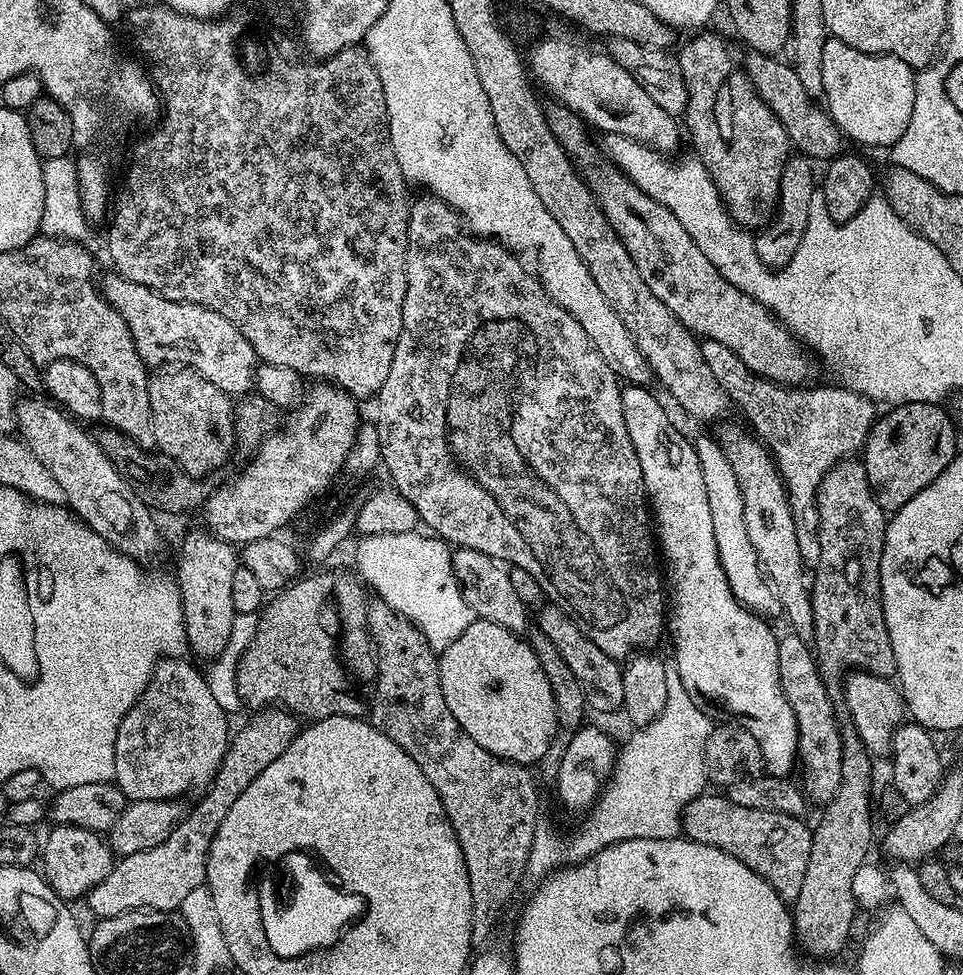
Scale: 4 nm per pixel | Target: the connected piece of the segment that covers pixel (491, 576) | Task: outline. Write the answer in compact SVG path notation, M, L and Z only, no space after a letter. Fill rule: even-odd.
M456 548L452 554L452 569L456 580L460 583L460 589L466 602L479 619L494 622L517 634L529 631L528 613L530 613L530 608L517 597L510 582L509 565L505 561L494 558L490 554L482 554L478 550Z

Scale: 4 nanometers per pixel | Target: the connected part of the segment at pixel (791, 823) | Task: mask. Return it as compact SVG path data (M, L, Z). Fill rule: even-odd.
M705 794L694 798L684 808L682 832L689 840L701 840L718 850L738 858L750 870L754 870L785 902L795 902L806 878L806 866L810 866L810 846L813 829L804 825L799 816L774 813L771 810L754 810L738 806L727 795Z

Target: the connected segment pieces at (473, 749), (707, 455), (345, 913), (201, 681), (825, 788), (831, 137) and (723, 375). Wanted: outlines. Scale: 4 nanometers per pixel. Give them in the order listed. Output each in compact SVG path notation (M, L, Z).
M383 602L369 603L368 630L372 633L372 642L378 661L376 669L376 693L372 695L372 706L370 709L371 723L375 724L377 730L382 734L386 734L386 738L390 738L402 750L406 750L406 754L410 754L410 758L414 758L414 762L418 762L422 774L426 774L426 778L430 778L430 786L434 786L434 790L438 790L438 794L442 798L444 813L448 815L448 821L452 823L452 829L458 838L458 846L462 850L462 858L466 862L466 870L470 878L472 943L476 946L487 945L489 943L489 941L487 942L488 935L491 934L492 927L495 926L496 919L500 916L500 911L507 906L508 899L515 894L516 887L520 884L520 879L522 881L525 879L528 870L528 859L530 858L530 846L534 842L536 826L542 820L542 816L540 816L540 792L536 789L535 778L532 777L533 769L522 764L515 764L509 760L498 758L494 754L490 754L490 750L482 750L482 746L478 746L478 742L474 742L474 738L470 738L470 734L466 734L466 730L462 730L462 726L458 726L458 718L454 718L454 714L450 714L450 706L446 706L446 698L442 694L438 654L429 646L423 634L406 617L400 616L391 606Z
M697 443L696 453L702 466L702 474L706 478L706 494L710 498L710 512L714 514L714 532L722 570L726 570L732 593L745 608L750 608L765 618L772 618L775 612L781 611L781 606L754 554L754 546L750 546L750 534L746 534L746 514L742 506L742 490L738 486L738 478L734 478L734 470L719 443Z
M305 851L292 852L284 863L292 882L292 900L285 907L280 905L275 890L266 886L259 889L259 912L267 942L279 957L292 959L304 956L320 948L326 948L340 938L344 929L354 924L363 915L365 902L360 895L336 885L314 864L315 859Z
M165 658L156 665L156 671L152 673L152 681L148 684L148 689L140 695L140 701L135 704L126 714L126 718L121 722L118 730L118 738L116 739L116 757L114 758L114 770L116 771L114 782L123 790L125 797L129 801L134 800L174 800L179 801L180 796L184 796L187 792L192 792L195 788L199 790L207 789L212 780L216 776L216 772L222 766L224 755L228 749L230 739L230 731L228 732L229 713L222 710L222 706L218 706L217 699L214 694L210 694L210 686L208 685L205 673L200 672L196 668L192 668L193 661L188 658Z
M781 635L778 639L778 672L782 690L794 710L798 726L798 760L802 768L804 764L804 772L808 775L807 795L812 795L820 806L827 806L836 797L836 791L842 782L842 727L836 721L836 708L828 697L830 688L820 675L815 651L810 647L809 641L801 636L787 635Z
M745 51L745 56L742 56L742 67L744 73L748 76L748 81L754 86L754 90L764 99L766 106L770 106L770 110L778 118L778 122L782 122L782 126L786 130L789 141L793 145L796 144L801 153L807 156L813 162L827 162L833 160L835 156L841 155L845 151L846 137L841 132L839 126L832 121L831 116L823 107L818 108L814 98L806 94L805 88L802 86L802 81L798 78L798 74L792 69L791 63L787 59L777 58L776 56L768 56L765 52Z
M701 339L699 341L702 350L702 358L706 358L706 366L714 370L714 378L726 390L729 401L736 404L744 411L744 416L749 420L751 431L768 446L776 467L780 469L780 477L784 480L784 486L788 489L788 501L790 510L794 514L794 530L798 534L798 550L802 554L802 562L805 569L814 570L818 566L818 558L822 554L822 542L820 541L820 519L818 518L818 505L816 496L824 475L837 463L847 460L853 454L859 453L872 433L872 426L878 419L877 405L867 400L862 394L858 394L849 388L831 386L832 388L812 388L813 386L785 386L776 384L772 380L765 380L763 376L756 376L722 342Z

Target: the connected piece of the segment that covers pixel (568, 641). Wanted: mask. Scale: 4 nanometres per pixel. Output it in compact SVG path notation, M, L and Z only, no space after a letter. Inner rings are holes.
M544 606L539 609L540 624L538 630L554 642L554 647L562 658L566 658L566 666L574 670L574 678L578 678L584 683L585 689L590 693L586 704L589 709L596 712L617 712L624 707L624 673L621 665L607 656L584 632L583 628L561 608L555 606Z

